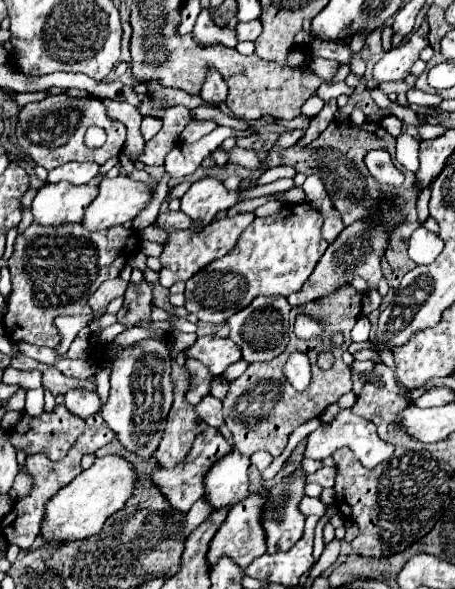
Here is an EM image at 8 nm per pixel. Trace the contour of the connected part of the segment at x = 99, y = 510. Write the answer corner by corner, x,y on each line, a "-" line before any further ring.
117,454
95,458
91,468
83,470
69,486
59,490
57,498
51,498
51,502
47,502
41,534
51,544
65,540
85,540
97,534
103,528
105,520
125,506
125,502
135,494
135,488
137,472
131,462
127,462
127,458

